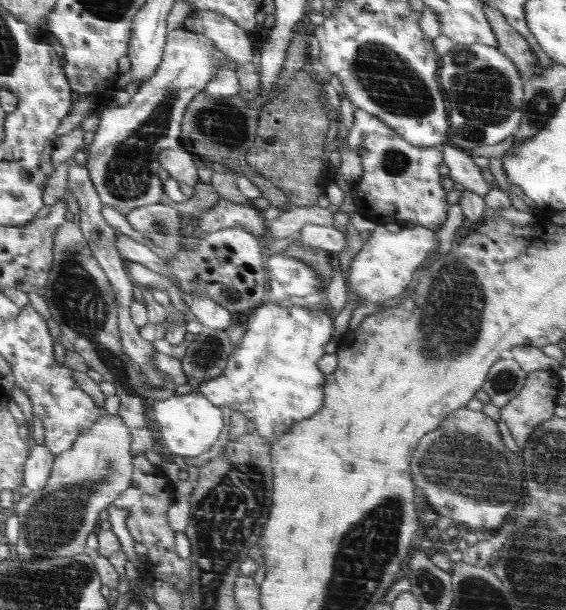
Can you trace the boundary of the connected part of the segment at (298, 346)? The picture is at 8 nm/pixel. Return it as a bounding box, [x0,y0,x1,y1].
[198,302,332,445]

